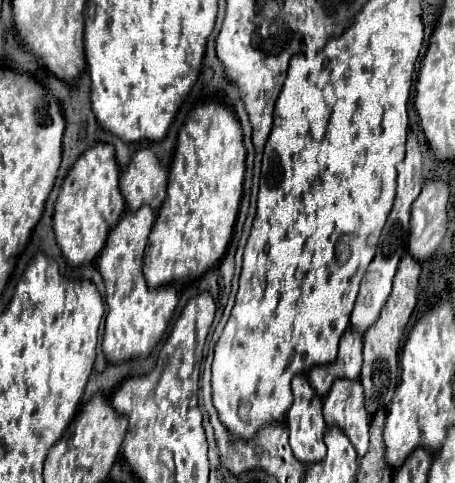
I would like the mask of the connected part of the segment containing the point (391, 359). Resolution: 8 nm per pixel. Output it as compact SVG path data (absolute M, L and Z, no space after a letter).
M406 254L400 260L398 272L394 276L392 294L380 312L380 318L374 326L368 328L368 334L364 334L364 364L360 382L364 386L366 396L366 410L370 414L376 414L376 410L386 410L390 406L392 394L398 386L398 352L400 352L400 340L404 336L404 328L414 312L416 306L416 292L418 292L418 276L420 276L420 262L416 262L410 254Z

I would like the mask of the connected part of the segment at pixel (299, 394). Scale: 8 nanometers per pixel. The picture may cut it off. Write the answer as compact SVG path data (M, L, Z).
M306 376L292 378L292 408L286 416L290 430L290 446L302 464L324 460L326 424L322 418L322 398L312 390Z

